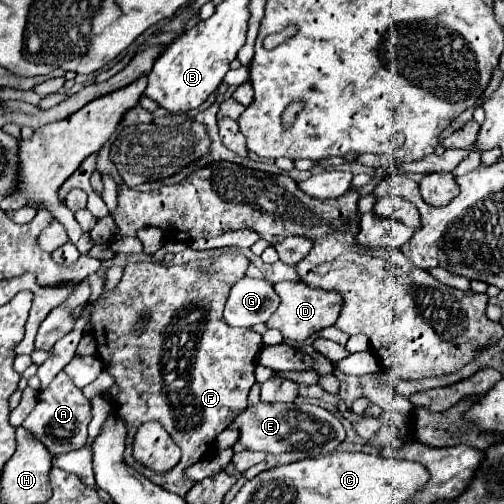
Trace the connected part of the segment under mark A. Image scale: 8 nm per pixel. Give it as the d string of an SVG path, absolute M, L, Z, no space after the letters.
M61 370L49 388L39 392L39 402L23 422L23 426L35 434L51 454L65 454L71 450L79 450L87 442L87 426L91 422L91 404L83 396L81 388L73 384L73 380Z

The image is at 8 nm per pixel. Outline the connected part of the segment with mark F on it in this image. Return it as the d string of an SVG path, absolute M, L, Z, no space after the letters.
M223 254L215 260L189 262L181 266L131 262L125 266L125 278L121 278L119 286L91 312L97 352L105 364L105 370L115 376L117 386L121 388L117 408L121 408L121 416L129 426L125 462L129 466L139 464L133 458L135 432L143 422L157 420L183 450L181 462L177 462L171 472L161 474L159 478L147 466L143 466L141 474L179 496L185 496L193 486L193 480L183 476L183 468L199 462L213 446L217 434L227 428L233 414L247 406L247 394L255 382L255 358L263 346L261 334L257 334L253 328L231 328L227 322L223 322L223 306L231 286L235 286L239 278L245 278L249 264L249 258L243 254Z

